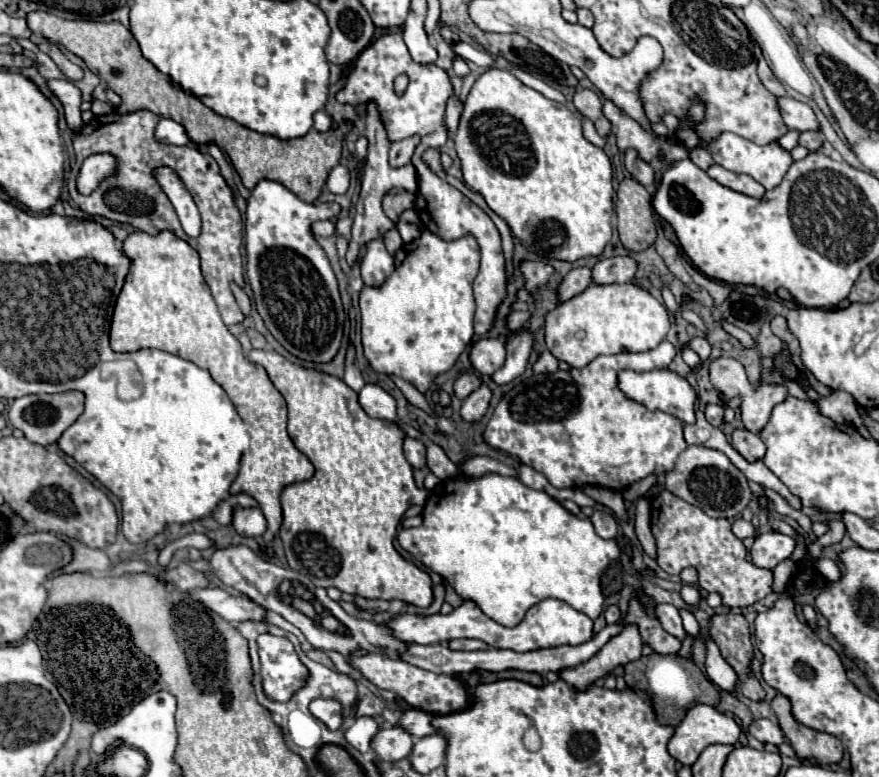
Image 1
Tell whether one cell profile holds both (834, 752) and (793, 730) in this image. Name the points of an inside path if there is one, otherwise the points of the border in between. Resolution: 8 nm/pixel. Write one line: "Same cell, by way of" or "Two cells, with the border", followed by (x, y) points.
Same cell, by way of (813, 745)

